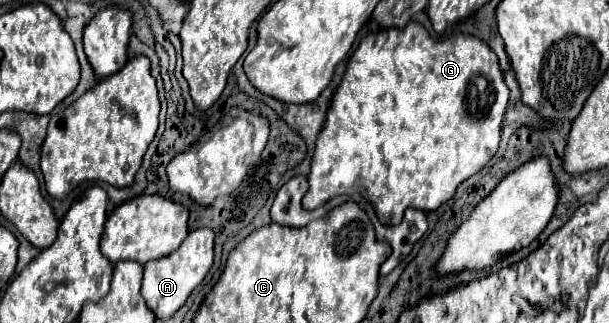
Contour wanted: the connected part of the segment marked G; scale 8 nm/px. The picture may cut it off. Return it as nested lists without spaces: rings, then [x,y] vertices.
[[[409,22],[405,28],[389,28],[389,30],[381,30],[377,34],[367,34],[361,38],[359,46],[355,48],[355,52],[349,56],[347,68],[345,68],[345,76],[343,82],[339,84],[333,102],[329,106],[327,112],[327,120],[323,124],[323,130],[317,138],[317,148],[313,154],[313,162],[311,162],[311,172],[309,172],[309,190],[303,198],[303,208],[305,210],[315,210],[319,206],[323,206],[327,200],[341,196],[341,194],[361,194],[365,200],[369,200],[381,220],[381,224],[399,224],[403,218],[405,208],[417,208],[423,212],[433,212],[437,210],[443,202],[447,202],[455,188],[467,180],[469,176],[473,176],[477,170],[481,170],[497,152],[499,146],[499,136],[501,136],[501,122],[505,116],[505,108],[507,108],[507,100],[509,100],[509,88],[505,88],[505,78],[503,72],[499,68],[499,60],[495,56],[495,52],[479,38],[475,36],[465,36],[465,34],[457,34],[445,40],[435,40],[431,38],[431,34],[417,22]]]

